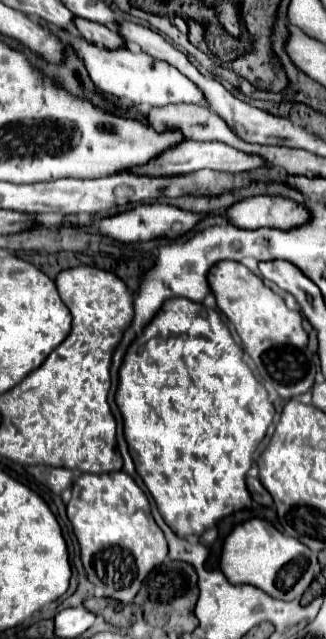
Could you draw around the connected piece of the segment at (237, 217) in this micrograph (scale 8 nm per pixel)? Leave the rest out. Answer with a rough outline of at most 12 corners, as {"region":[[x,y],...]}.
{"region":[[253,196],[227,216],[239,228],[289,230],[309,220],[305,204]]}

